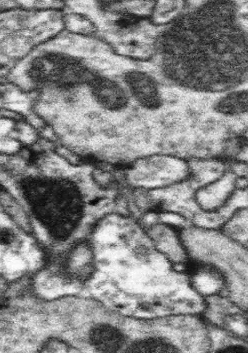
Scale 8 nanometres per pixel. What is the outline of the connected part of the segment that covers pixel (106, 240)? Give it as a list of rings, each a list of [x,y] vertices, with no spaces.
[[[111,213],[105,215],[101,221],[95,223],[95,231],[89,237],[91,239],[91,249],[93,249],[93,263],[95,269],[91,271],[91,277],[85,281],[89,287],[89,293],[95,301],[101,301],[107,309],[125,315],[125,317],[135,317],[135,319],[159,319],[159,317],[169,317],[169,315],[195,315],[201,317],[207,309],[205,295],[201,295],[191,279],[189,273],[179,273],[173,269],[175,263],[167,259],[161,251],[157,251],[155,241],[143,231],[143,227],[129,215],[123,217],[121,213]]]

